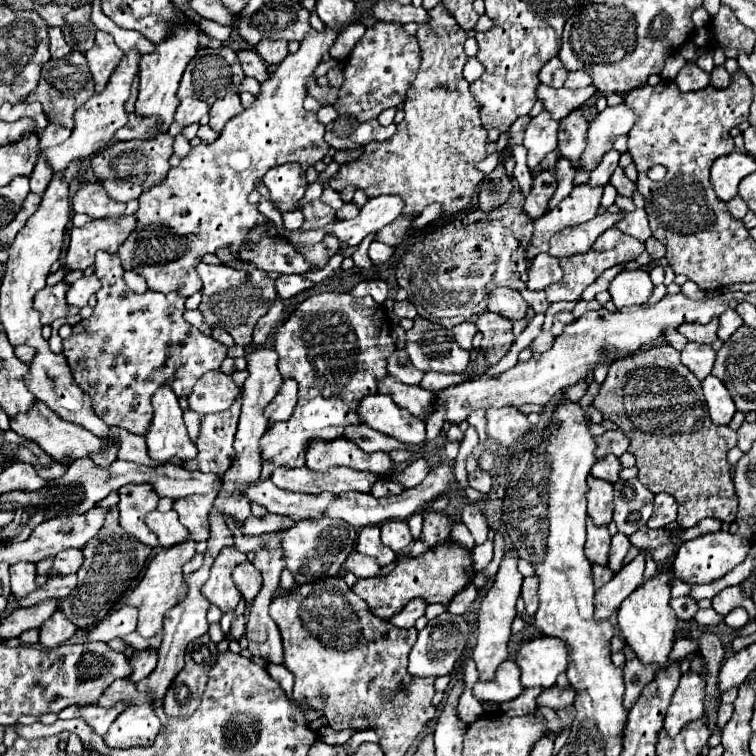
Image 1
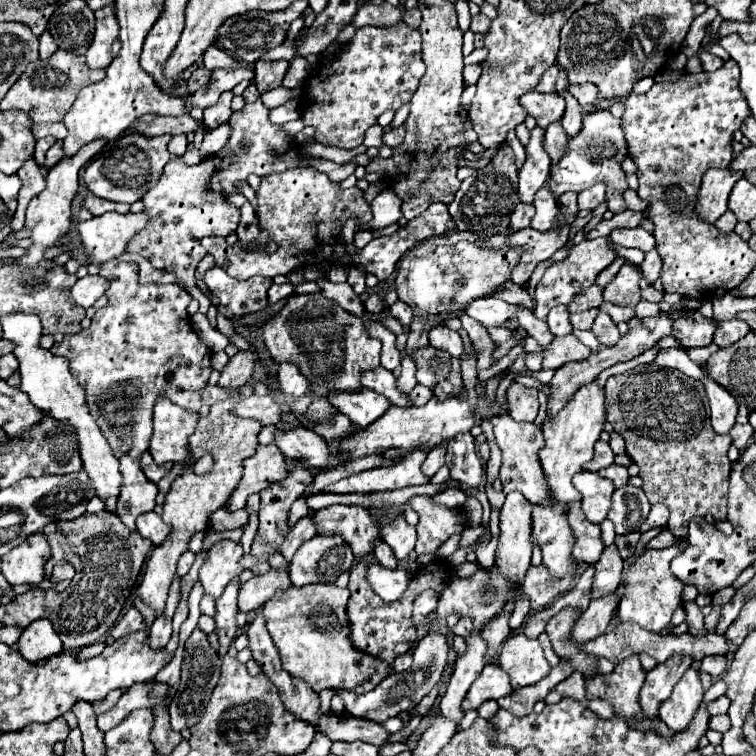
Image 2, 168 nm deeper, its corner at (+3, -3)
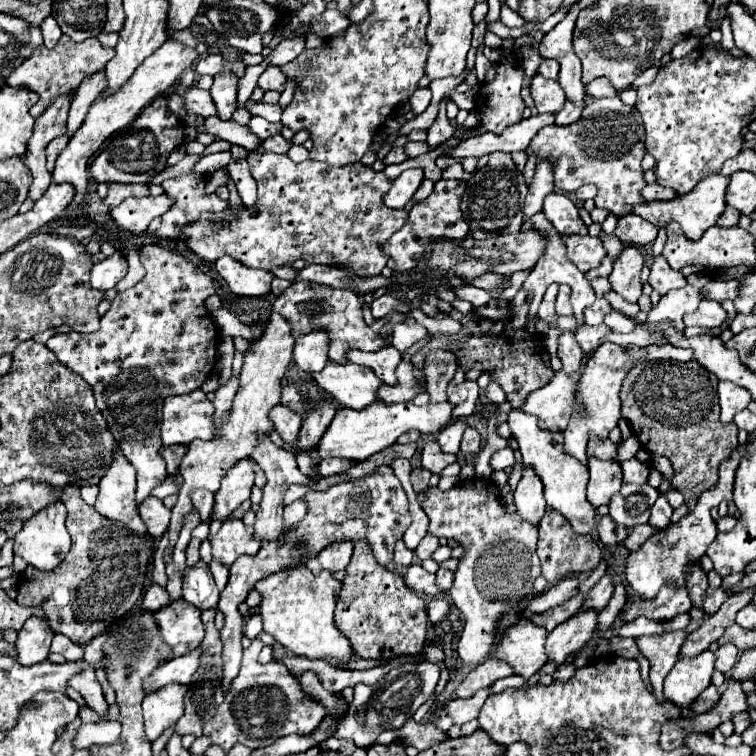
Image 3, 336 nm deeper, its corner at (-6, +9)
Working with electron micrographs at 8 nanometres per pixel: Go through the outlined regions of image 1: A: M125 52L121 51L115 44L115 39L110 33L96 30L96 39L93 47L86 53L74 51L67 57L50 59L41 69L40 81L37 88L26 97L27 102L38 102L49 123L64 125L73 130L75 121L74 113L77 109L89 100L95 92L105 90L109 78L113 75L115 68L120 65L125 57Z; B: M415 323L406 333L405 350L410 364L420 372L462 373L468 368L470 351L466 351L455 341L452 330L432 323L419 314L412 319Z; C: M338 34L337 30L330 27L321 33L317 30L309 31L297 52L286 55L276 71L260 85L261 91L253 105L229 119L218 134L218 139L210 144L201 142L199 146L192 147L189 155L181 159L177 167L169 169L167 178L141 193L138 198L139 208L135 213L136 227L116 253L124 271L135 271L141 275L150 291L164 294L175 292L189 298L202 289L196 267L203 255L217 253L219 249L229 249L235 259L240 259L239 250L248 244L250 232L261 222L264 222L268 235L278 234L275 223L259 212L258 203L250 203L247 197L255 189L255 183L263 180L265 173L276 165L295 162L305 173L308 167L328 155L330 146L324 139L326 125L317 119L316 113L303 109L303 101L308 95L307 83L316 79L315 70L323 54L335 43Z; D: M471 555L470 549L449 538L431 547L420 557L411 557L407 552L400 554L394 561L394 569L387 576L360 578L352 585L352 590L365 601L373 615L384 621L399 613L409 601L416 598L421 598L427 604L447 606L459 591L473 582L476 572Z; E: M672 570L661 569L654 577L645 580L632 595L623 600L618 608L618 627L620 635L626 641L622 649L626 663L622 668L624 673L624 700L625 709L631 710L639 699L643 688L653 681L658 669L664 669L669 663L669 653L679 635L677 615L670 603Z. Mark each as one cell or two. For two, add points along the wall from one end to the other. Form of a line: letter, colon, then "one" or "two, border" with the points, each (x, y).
A: two, border (84, 53), (92, 77), (93, 88), (96, 91)
B: one
C: one
D: one
E: two, border (625, 644), (644, 664), (653, 663), (658, 668)

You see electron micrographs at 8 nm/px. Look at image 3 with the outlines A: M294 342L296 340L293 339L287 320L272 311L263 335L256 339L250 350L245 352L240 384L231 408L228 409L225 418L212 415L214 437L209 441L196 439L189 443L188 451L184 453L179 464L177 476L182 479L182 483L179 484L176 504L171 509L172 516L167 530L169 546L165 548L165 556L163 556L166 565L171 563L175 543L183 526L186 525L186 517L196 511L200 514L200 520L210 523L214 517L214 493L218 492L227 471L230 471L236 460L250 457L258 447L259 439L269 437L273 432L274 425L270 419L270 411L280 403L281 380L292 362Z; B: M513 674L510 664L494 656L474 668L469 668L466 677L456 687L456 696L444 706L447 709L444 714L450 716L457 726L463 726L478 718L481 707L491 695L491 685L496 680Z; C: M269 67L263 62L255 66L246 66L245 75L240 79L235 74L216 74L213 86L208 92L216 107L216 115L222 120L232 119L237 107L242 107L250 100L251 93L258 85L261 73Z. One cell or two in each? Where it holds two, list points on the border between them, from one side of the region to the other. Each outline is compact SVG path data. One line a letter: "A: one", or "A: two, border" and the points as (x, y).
A: two, border (213, 493), (203, 488), (194, 490), (190, 497), (196, 510)
B: two, border (489, 688), (478, 690), (468, 697), (461, 698), (455, 696)
C: two, border (239, 78), (237, 82), (238, 106)

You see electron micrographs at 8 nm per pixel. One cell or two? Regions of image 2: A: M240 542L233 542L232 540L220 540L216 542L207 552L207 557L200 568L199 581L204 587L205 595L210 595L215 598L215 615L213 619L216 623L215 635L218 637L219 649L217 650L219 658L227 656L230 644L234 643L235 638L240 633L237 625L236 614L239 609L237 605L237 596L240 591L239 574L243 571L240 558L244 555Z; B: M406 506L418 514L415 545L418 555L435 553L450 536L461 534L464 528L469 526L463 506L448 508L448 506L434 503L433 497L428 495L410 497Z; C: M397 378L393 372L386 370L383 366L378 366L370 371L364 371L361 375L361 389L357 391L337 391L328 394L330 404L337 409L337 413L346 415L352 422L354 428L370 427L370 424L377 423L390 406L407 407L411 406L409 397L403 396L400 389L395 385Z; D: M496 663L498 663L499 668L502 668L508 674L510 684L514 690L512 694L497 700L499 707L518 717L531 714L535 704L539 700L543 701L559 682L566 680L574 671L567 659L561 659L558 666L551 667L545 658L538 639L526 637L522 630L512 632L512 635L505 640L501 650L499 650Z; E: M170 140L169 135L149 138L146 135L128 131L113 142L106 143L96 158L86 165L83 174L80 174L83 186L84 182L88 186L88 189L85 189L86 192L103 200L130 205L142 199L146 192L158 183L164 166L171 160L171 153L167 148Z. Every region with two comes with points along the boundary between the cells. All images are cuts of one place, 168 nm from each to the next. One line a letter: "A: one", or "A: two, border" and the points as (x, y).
A: two, border (237, 577), (235, 576), (215, 599)
B: one
C: two, border (361, 386), (364, 385), (381, 393), (390, 405)
D: two, border (551, 667), (548, 673), (535, 683), (514, 690)
E: one

